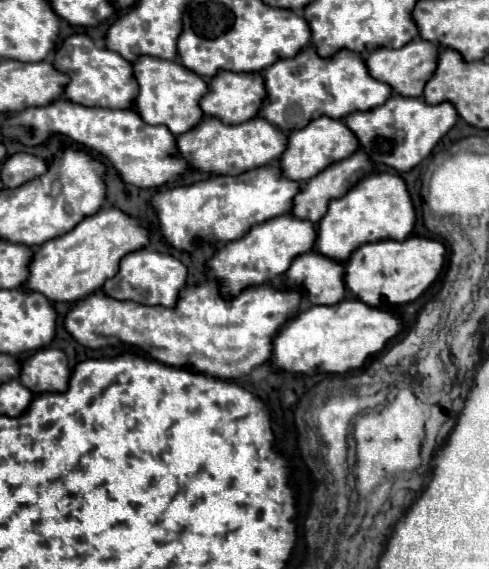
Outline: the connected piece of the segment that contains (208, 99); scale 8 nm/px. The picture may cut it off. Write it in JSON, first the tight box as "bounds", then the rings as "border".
{"bounds":[200,70,264,124],"border":[[[220,70],[214,78],[208,80],[208,92],[200,100],[200,110],[206,116],[214,116],[224,124],[242,124],[256,116],[264,100],[264,78],[262,74],[236,74]]]}

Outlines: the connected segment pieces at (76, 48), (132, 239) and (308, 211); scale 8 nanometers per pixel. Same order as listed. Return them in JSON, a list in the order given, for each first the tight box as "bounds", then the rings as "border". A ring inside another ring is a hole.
[{"bounds":[52,34,138,108],"border":[[[86,34],[64,38],[62,46],[52,54],[52,66],[70,78],[70,82],[64,86],[64,98],[74,104],[98,108],[130,108],[138,94],[136,80],[132,78],[132,64],[126,62],[118,52],[96,48]]]},{"bounds":[24,208,148,302],"border":[[[102,208],[98,210],[94,216],[84,218],[74,230],[52,238],[48,242],[44,242],[42,246],[38,246],[34,250],[34,256],[28,264],[28,280],[24,284],[26,292],[40,292],[44,294],[50,302],[76,302],[80,298],[86,298],[88,294],[96,292],[102,288],[104,280],[112,278],[116,274],[116,268],[120,264],[120,260],[134,250],[140,250],[148,244],[148,232],[146,228],[142,228],[136,220],[132,220],[130,216],[126,216],[124,212],[120,212],[118,208]]]},{"bounds":[292,150,372,224],"border":[[[360,150],[350,158],[328,166],[324,172],[300,186],[300,192],[292,202],[292,216],[316,224],[324,216],[328,202],[336,196],[344,196],[344,192],[348,192],[348,188],[352,188],[352,184],[356,184],[370,170],[372,164],[364,160],[364,152]]]}]

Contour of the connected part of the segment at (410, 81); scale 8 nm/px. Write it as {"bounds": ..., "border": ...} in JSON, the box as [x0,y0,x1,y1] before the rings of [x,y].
{"bounds":[366,38,440,98],"border":[[[416,38],[416,40],[408,42],[404,48],[398,48],[398,50],[380,48],[380,50],[370,52],[370,56],[366,58],[366,68],[368,68],[372,78],[388,84],[396,94],[408,96],[408,98],[420,98],[426,80],[436,70],[438,52],[440,52],[440,48],[436,44],[428,44],[426,40]]]}

